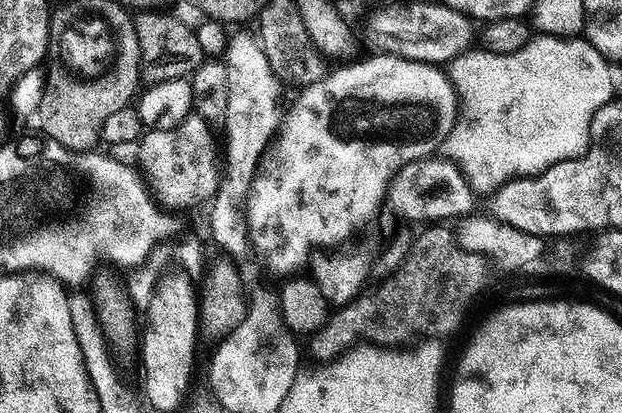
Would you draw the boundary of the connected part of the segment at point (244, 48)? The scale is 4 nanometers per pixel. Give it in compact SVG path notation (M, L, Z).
M234 35L226 47L224 64L228 79L228 113L224 124L224 174L218 180L218 191L208 204L210 229L221 250L231 257L247 254L248 236L243 204L254 176L258 174L258 163L266 148L278 133L284 114L282 90L284 84L275 73L261 42L250 35Z

